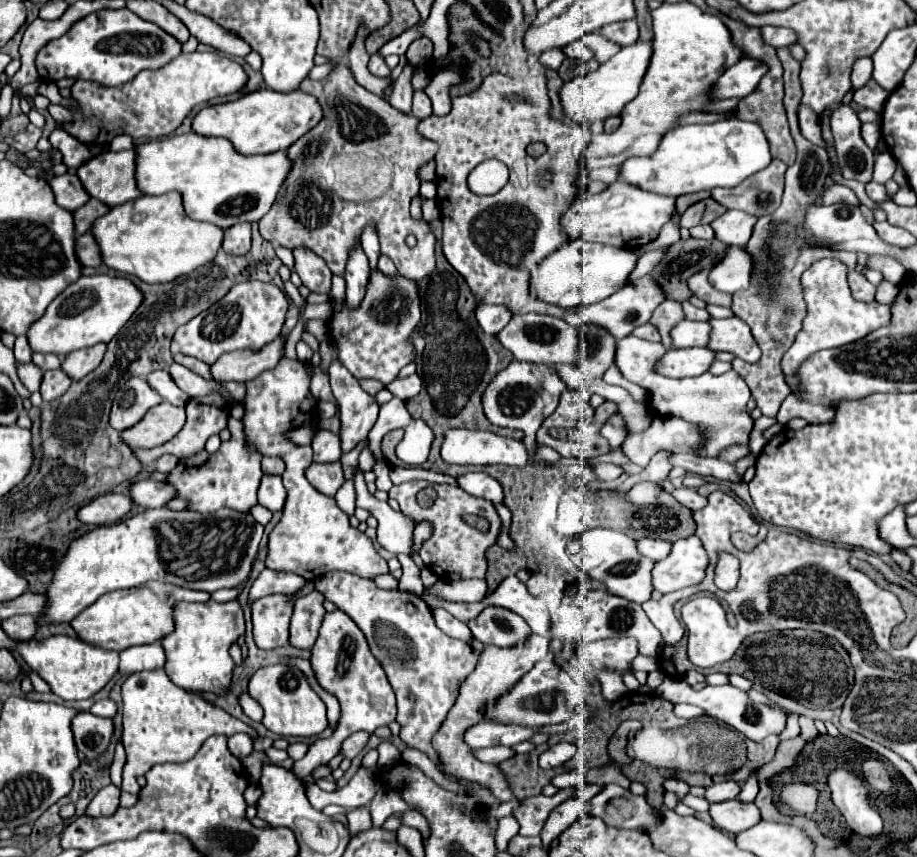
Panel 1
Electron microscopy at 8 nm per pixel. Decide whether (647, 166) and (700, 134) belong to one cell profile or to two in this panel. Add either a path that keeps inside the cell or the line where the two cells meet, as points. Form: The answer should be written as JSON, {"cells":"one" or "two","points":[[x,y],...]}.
{"cells":"one","points":[[673,152]]}

